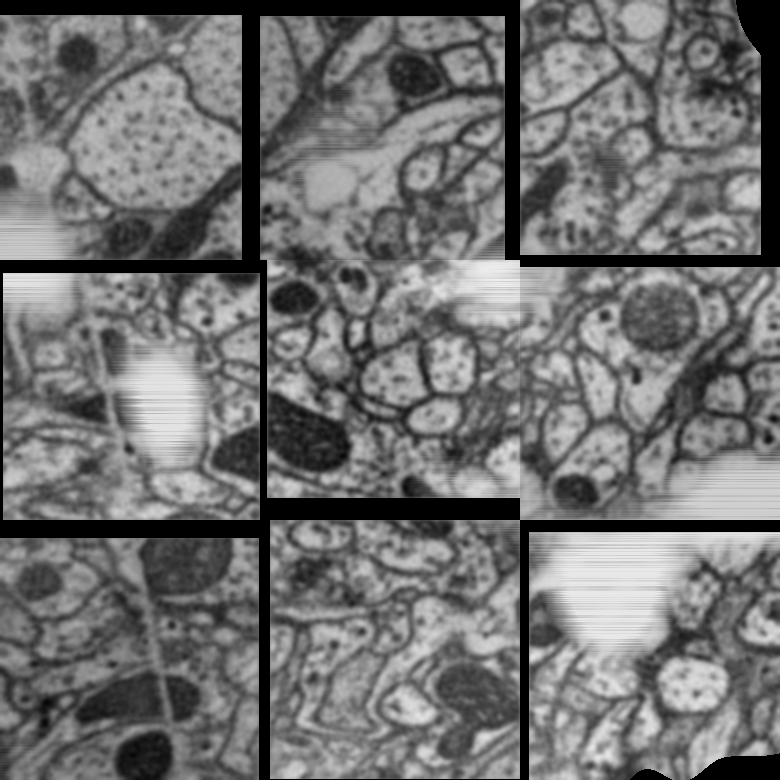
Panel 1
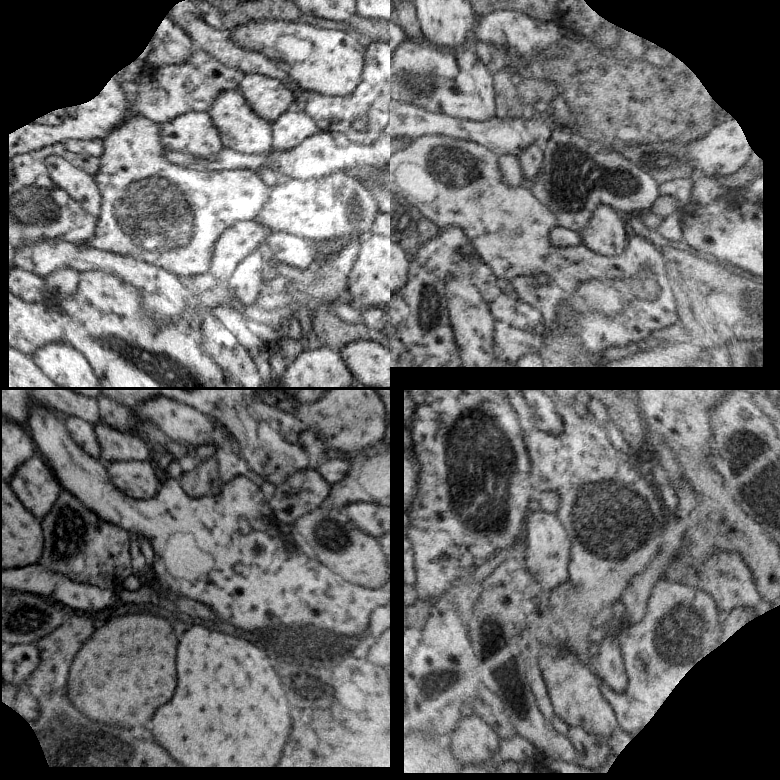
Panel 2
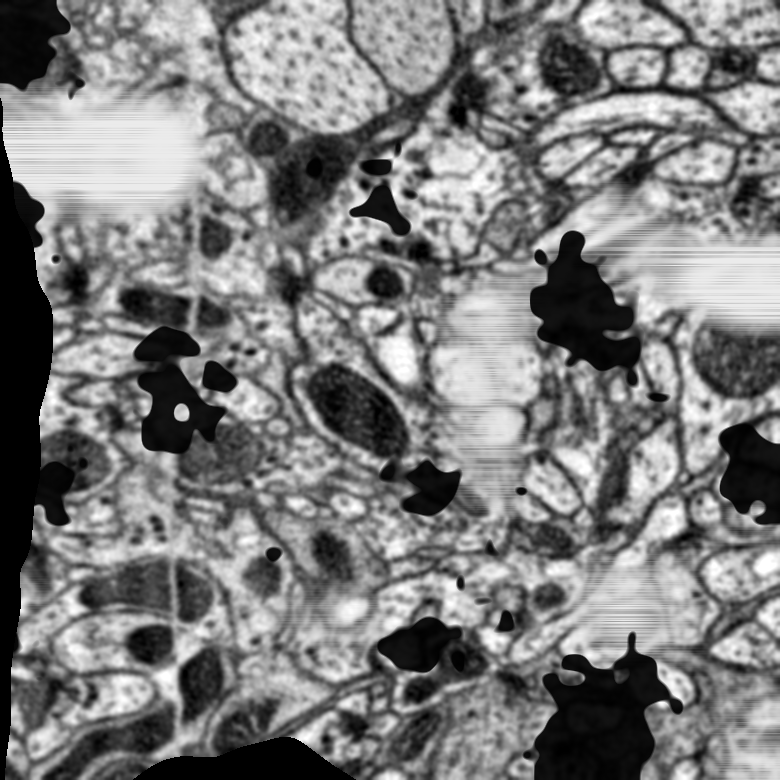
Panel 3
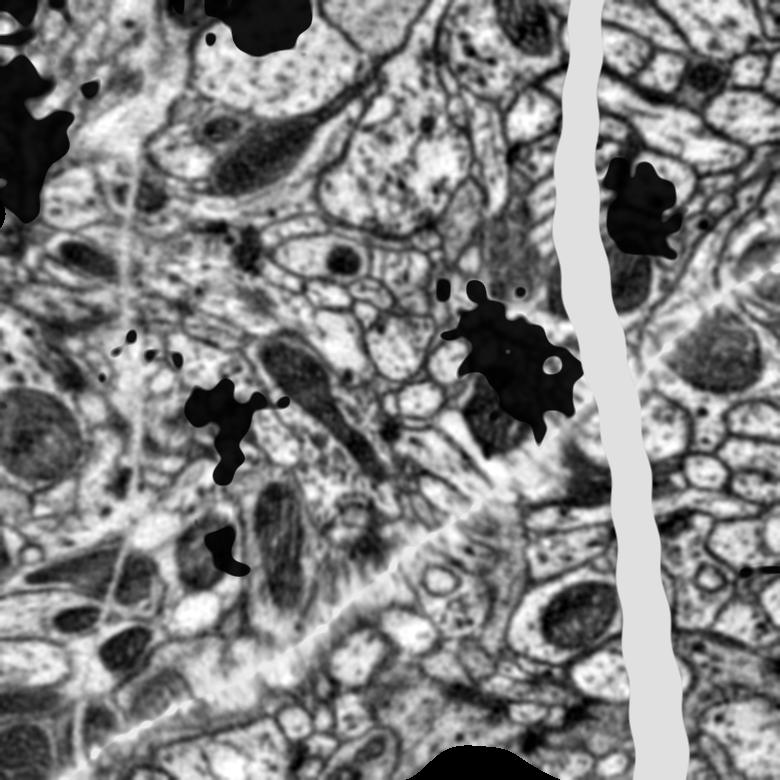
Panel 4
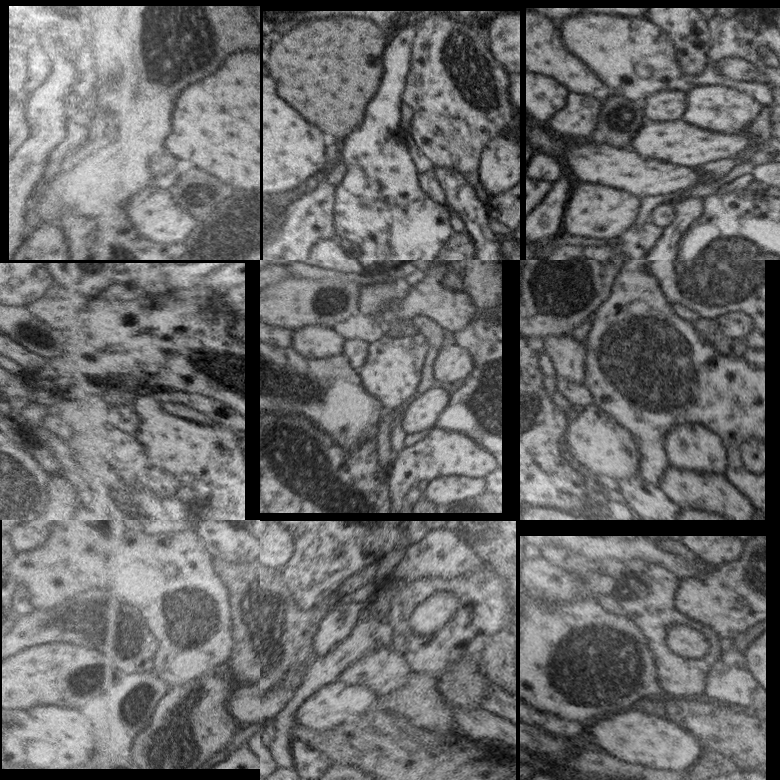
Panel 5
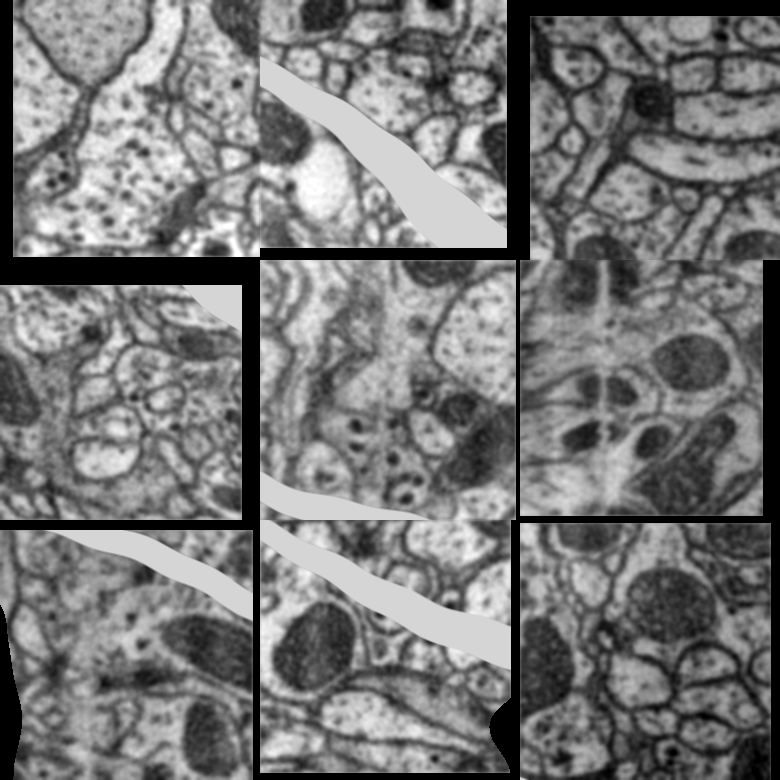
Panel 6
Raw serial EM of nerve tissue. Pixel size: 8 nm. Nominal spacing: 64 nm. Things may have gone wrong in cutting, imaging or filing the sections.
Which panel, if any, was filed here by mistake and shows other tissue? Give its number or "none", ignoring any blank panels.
none

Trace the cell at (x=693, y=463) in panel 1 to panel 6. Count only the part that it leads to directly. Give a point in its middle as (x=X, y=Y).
(x=662, y=722)

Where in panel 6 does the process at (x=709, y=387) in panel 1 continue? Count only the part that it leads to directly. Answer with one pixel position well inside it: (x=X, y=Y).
(x=707, y=664)

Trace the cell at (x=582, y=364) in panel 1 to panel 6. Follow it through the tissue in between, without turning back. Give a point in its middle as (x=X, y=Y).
(x=592, y=582)

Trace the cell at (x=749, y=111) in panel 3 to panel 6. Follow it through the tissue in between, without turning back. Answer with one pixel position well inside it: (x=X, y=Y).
(x=719, y=116)

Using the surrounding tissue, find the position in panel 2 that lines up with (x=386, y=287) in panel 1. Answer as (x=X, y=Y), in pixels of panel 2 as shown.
(x=280, y=469)

